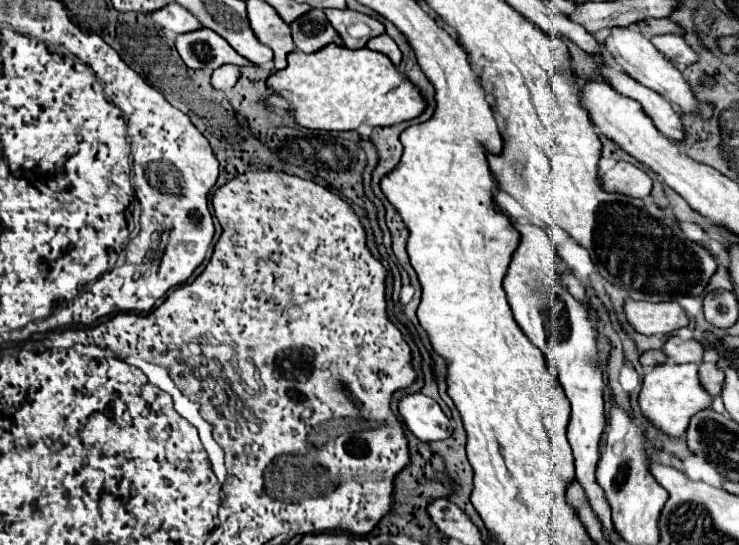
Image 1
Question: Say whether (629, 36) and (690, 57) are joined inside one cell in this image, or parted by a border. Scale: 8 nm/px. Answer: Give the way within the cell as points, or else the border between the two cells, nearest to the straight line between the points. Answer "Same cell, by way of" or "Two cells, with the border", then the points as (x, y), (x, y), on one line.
Two cells, with the border (649, 37), (651, 43), (669, 61), (672, 61), (677, 69), (682, 70)

